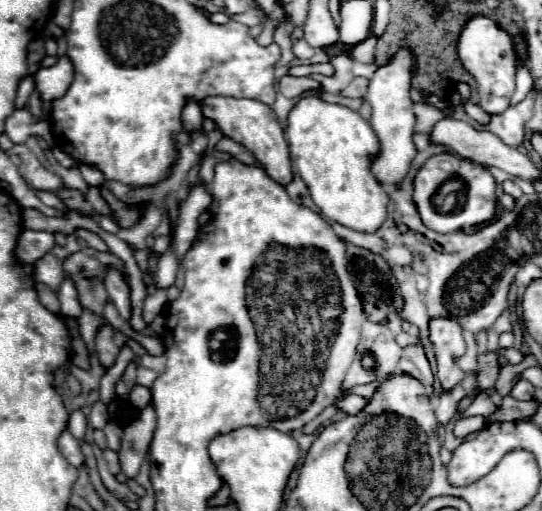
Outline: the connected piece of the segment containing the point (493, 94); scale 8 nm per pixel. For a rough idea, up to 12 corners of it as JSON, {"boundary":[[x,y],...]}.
{"boundary":[[487,17],[461,31],[459,57],[479,107],[501,115],[515,91],[515,51]]}

